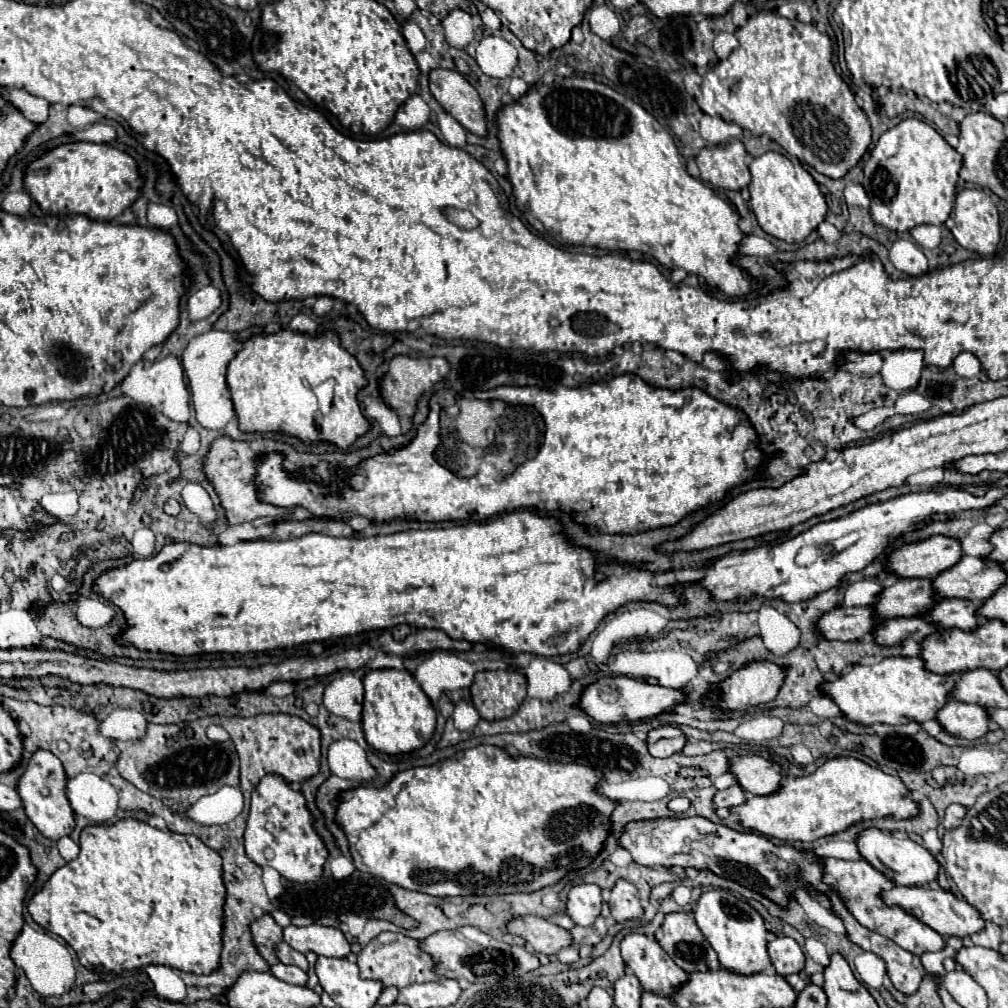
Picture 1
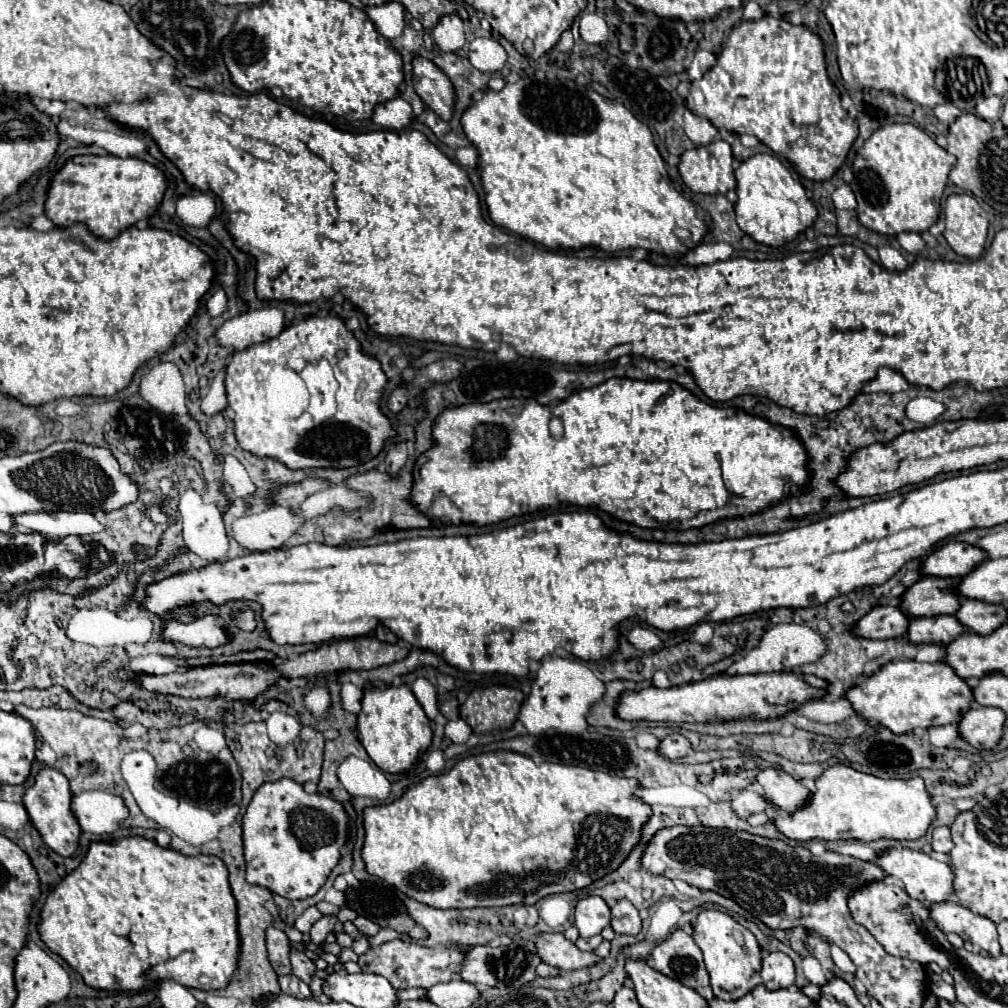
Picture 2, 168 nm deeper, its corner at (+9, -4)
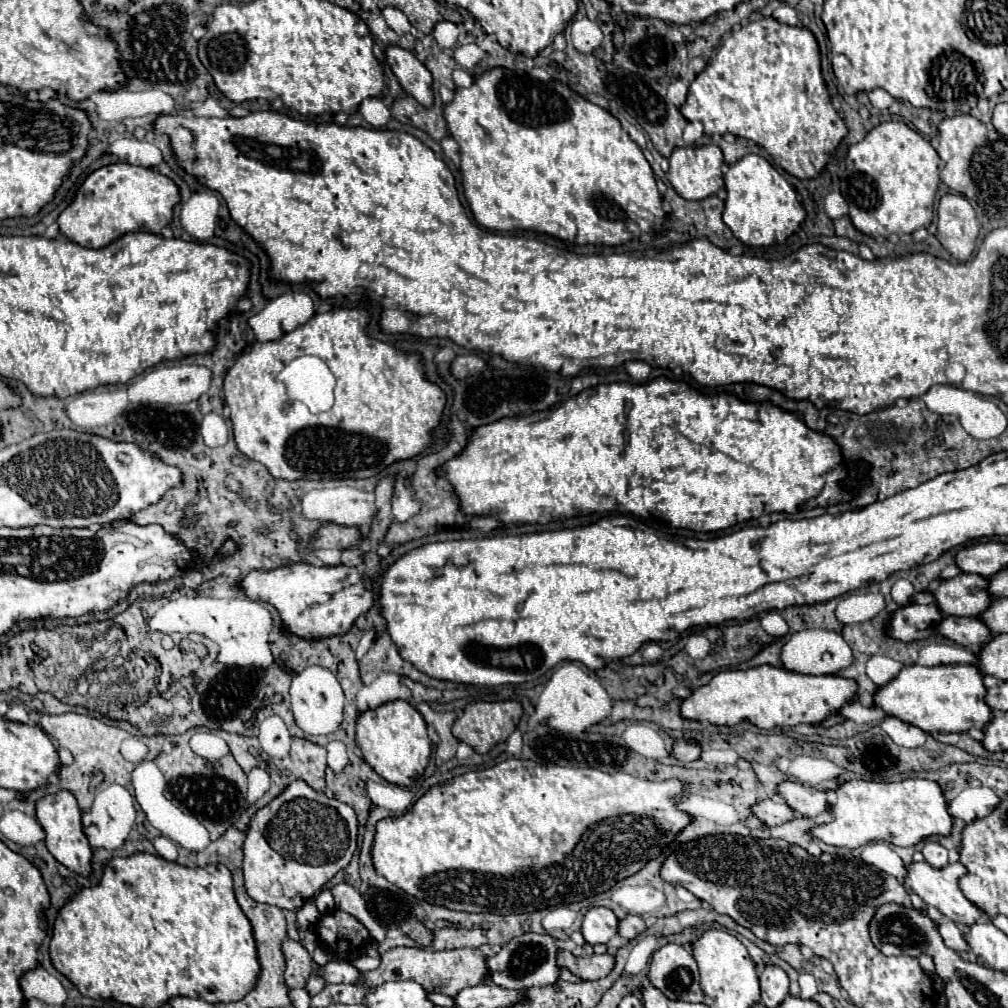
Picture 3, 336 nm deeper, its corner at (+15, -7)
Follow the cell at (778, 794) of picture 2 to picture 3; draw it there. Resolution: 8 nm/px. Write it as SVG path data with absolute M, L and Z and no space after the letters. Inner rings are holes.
M783 782L783 784L779 784L777 792L799 816L817 818L819 814L829 810L827 794L819 792L811 786L803 786L799 782Z

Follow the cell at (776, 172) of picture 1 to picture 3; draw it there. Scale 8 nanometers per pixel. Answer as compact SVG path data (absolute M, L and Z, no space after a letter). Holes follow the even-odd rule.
M747 154L739 162L731 164L725 174L725 212L723 222L733 234L749 246L773 246L783 244L793 232L799 230L805 220L805 210L797 200L795 190L787 180L759 154Z

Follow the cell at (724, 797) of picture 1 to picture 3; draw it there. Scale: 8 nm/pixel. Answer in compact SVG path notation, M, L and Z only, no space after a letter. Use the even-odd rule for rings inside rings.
M775 796L771 800L761 800L759 804L753 806L753 812L769 826L779 826L795 818L795 812L785 804L785 800L781 800L781 796Z

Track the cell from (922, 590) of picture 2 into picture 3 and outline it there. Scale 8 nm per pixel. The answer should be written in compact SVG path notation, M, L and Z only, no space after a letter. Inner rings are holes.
M961 574L941 582L935 600L947 616L981 616L993 602L989 594L989 578L977 574Z

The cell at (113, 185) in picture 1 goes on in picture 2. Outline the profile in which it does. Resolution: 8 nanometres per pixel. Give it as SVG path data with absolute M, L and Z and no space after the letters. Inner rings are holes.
M75 155L53 175L45 199L45 215L57 227L85 223L101 239L113 239L123 229L153 215L167 189L163 173L137 157Z

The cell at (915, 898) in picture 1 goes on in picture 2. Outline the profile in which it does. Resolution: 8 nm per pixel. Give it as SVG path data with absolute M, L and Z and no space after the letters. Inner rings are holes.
M955 901L929 903L927 905L931 919L943 933L957 933L963 941L973 943L979 949L985 949L989 955L1001 955L1001 947L997 941L997 925L981 915L971 913L967 907Z

